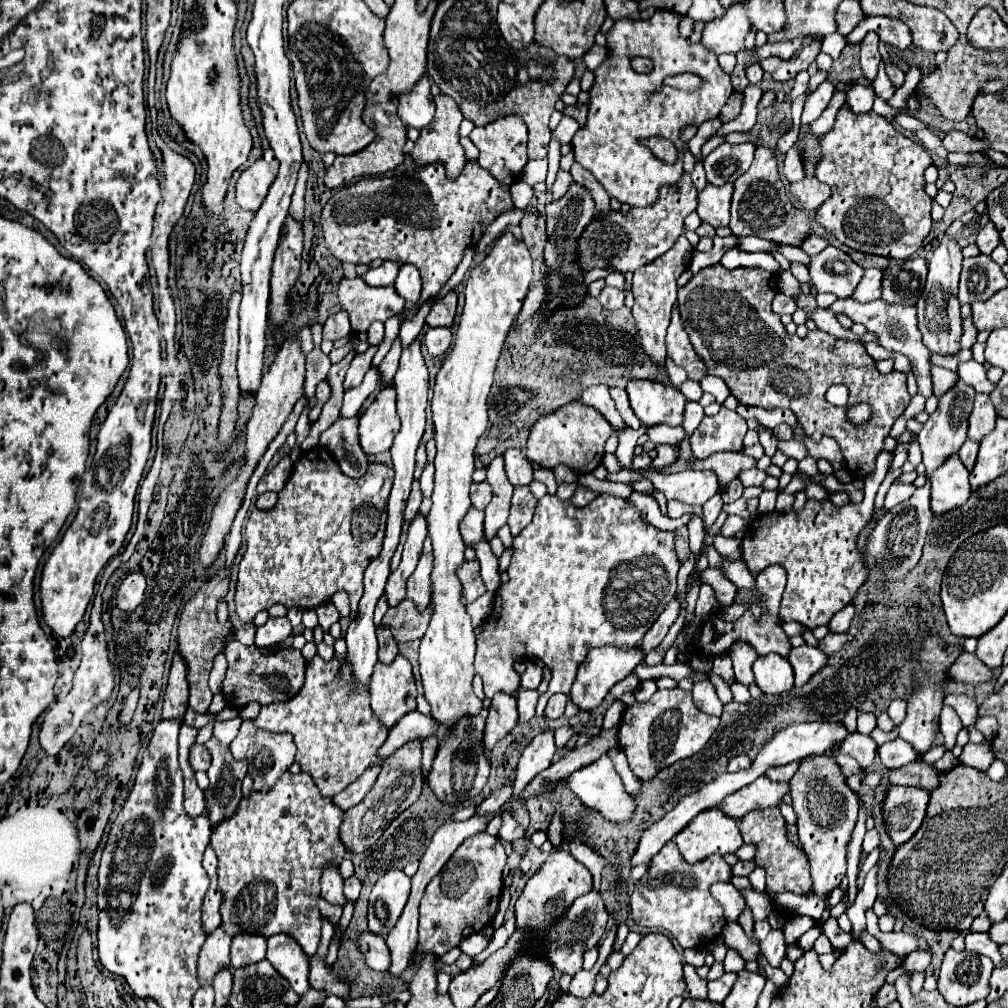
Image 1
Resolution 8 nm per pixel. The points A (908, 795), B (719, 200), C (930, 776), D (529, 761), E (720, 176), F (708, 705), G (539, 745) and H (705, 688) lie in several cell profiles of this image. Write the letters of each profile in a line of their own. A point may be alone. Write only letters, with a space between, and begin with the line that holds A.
A
B
C
D G
E
F H

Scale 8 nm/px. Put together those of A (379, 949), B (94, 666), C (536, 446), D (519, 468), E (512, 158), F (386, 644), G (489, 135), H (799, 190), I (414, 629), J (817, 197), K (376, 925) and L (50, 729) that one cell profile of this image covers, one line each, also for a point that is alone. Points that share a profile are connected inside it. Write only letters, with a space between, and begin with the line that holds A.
A
B L
C
D
E G
F
H J
I
K

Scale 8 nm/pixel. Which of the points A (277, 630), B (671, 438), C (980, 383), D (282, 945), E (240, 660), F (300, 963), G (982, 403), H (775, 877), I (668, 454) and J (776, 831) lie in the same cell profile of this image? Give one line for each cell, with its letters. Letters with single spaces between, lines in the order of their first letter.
A
B
C
D F
E
G
H J
I

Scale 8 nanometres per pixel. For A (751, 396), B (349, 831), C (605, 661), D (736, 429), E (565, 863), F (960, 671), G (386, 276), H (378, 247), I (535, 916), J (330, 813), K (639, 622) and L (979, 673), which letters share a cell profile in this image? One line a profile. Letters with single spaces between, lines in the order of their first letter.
A
B
C
D
E I
F L
G
H
J
K

